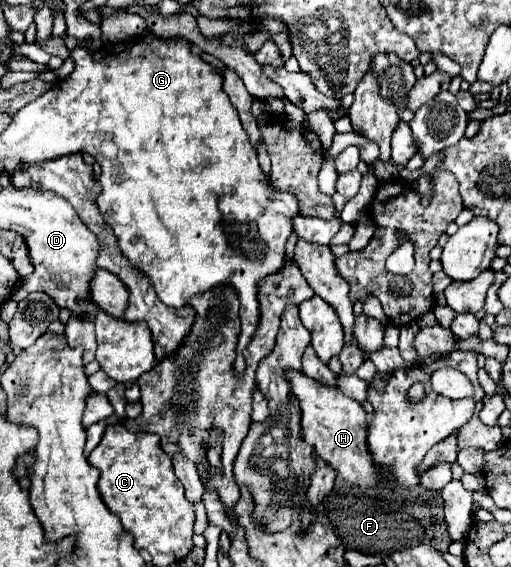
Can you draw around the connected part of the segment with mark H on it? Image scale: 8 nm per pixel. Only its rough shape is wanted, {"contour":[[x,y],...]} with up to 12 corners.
{"contour":[[298,370],[286,380],[304,440],[344,480],[380,480],[366,412]]}

